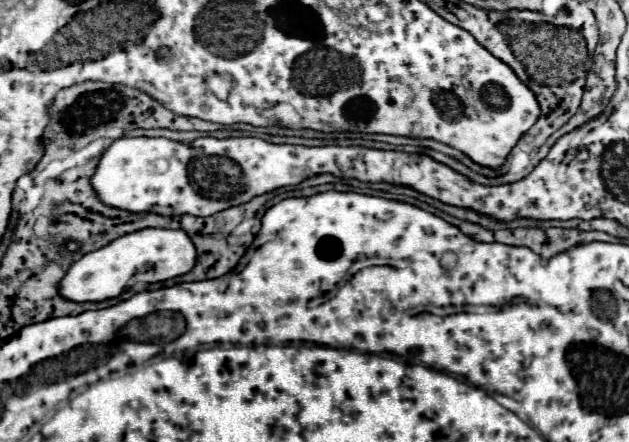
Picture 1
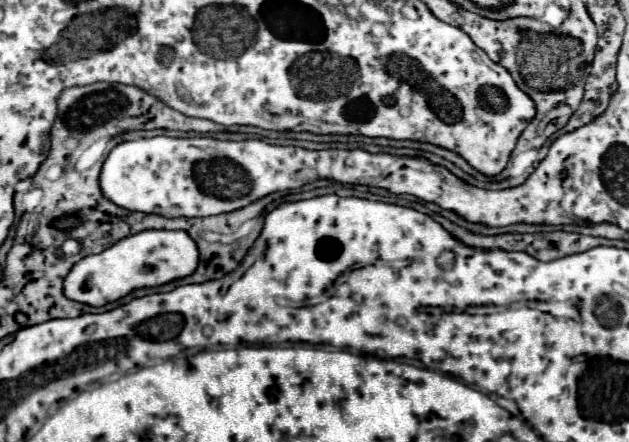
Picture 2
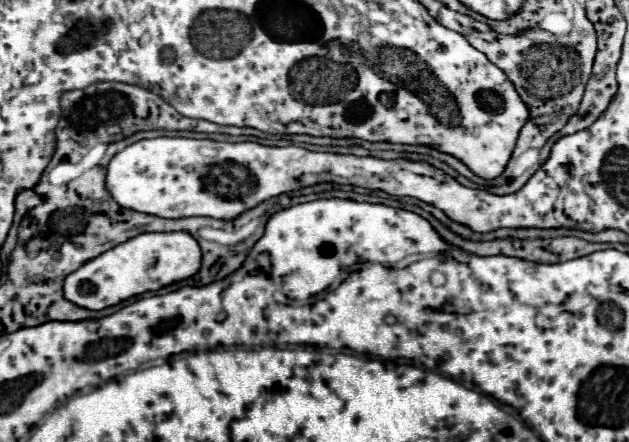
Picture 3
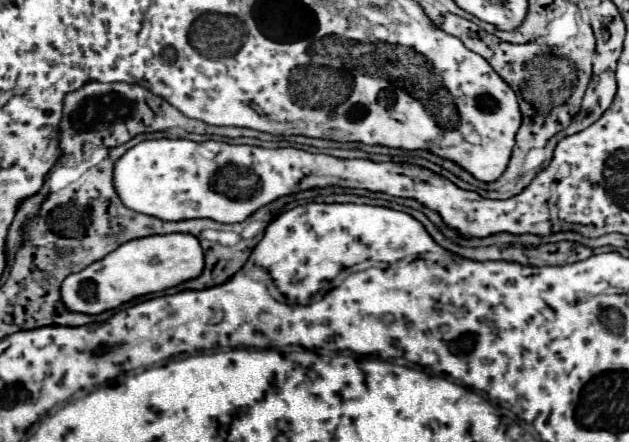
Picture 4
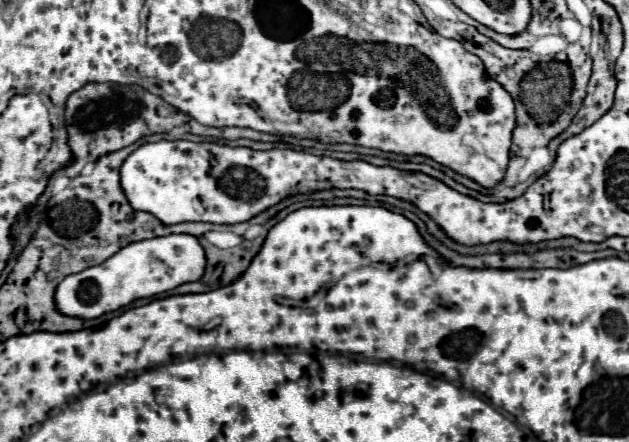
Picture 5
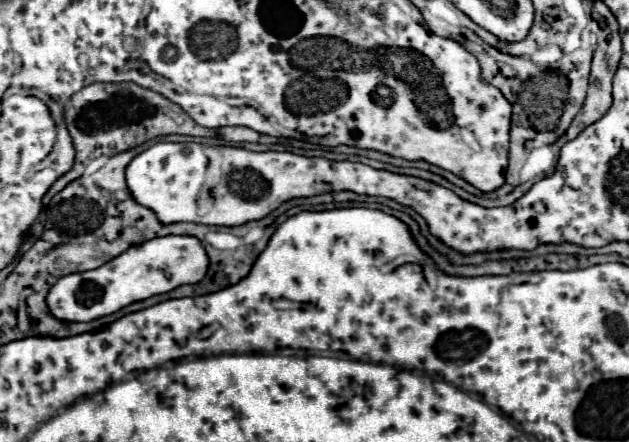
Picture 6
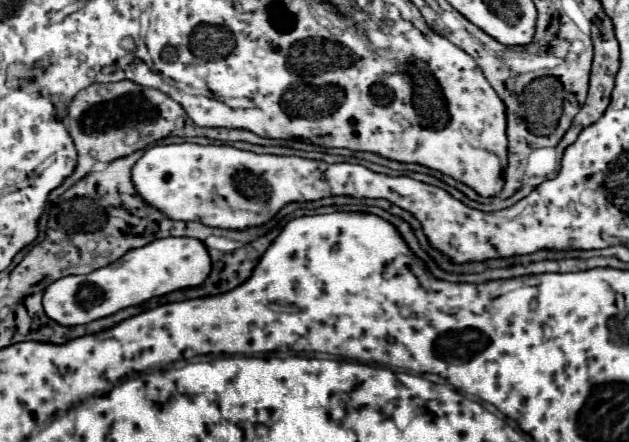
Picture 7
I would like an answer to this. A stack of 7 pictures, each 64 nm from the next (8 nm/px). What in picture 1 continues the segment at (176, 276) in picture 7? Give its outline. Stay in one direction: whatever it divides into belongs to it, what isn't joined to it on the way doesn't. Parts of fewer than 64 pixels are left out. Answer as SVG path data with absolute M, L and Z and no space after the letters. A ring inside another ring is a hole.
M144 228L122 238L116 238L108 246L84 254L74 262L68 274L60 282L60 294L72 302L104 302L118 298L136 282L156 284L182 274L188 274L196 264L196 248L184 230Z

